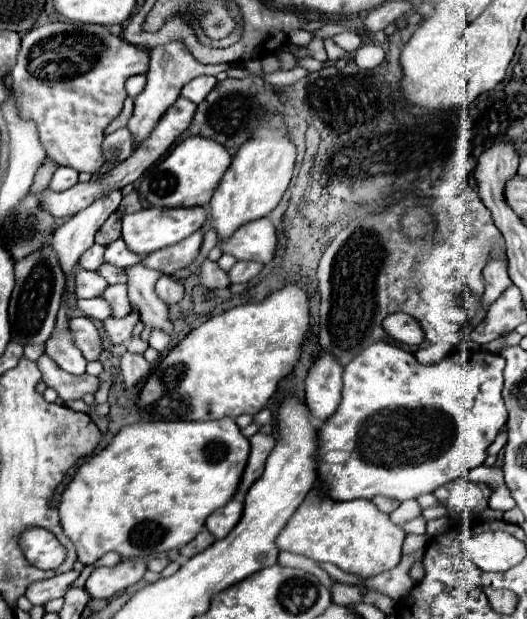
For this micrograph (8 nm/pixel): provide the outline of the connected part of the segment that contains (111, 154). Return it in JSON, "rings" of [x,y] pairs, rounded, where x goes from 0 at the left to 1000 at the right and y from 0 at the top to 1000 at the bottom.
{"rings":[[[233,205],[233,208],[222,208],[218,215],[199,221],[192,247],[195,247],[199,260],[241,257],[252,244],[252,231],[256,231],[256,225],[249,221],[249,212],[241,205]]]}

